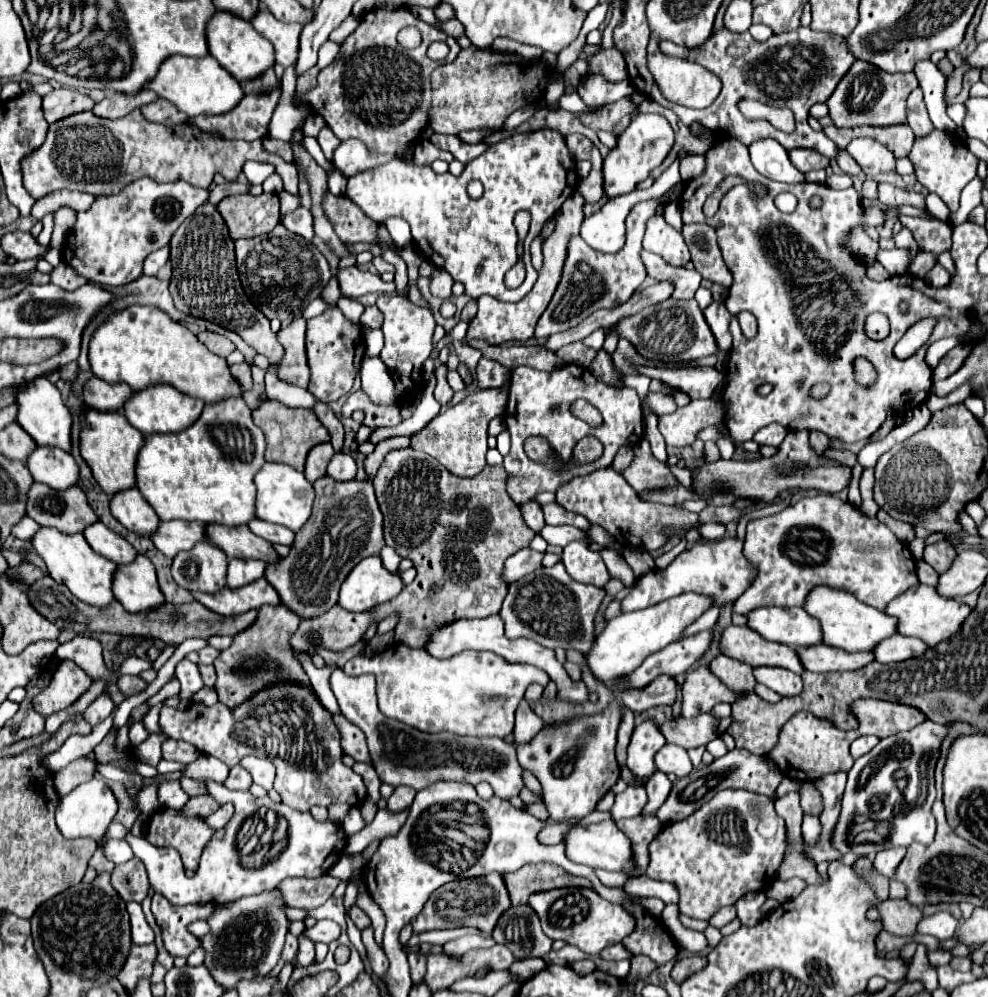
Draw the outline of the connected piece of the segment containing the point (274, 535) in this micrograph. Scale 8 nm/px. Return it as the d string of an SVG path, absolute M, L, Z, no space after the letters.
M252 519L248 523L250 531L262 539L266 539L268 543L280 543L280 545L292 545L294 543L294 533L288 527L276 525L276 523L264 523L262 519Z

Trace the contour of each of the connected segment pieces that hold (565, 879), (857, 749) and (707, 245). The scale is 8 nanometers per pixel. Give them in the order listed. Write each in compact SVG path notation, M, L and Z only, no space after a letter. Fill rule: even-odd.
M534 863L526 865L514 873L504 873L504 883L510 893L512 905L524 905L530 895L560 887L592 887L586 877L576 877L566 873L562 867L554 863Z
M868 735L868 737L862 737L862 739L856 739L856 741L852 743L852 747L850 747L852 757L854 757L854 759L858 759L858 757L862 757L862 755L870 753L870 751L876 747L876 743L878 743L878 741L880 741L880 739L878 739L878 737L874 737L874 735Z
M692 223L682 225L682 237L690 249L694 269L704 279L730 288L732 274L720 255L720 247L716 243L716 231L706 223Z

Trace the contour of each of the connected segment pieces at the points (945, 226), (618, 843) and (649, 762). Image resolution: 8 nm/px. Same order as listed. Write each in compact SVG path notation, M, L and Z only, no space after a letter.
M900 217L900 223L912 231L916 243L924 251L942 255L952 247L952 225L948 221L924 219L924 217Z
M612 819L608 821L600 821L594 825L578 825L572 827L566 835L564 835L564 845L566 845L566 857L574 863L580 865L588 865L592 869L600 867L606 871L624 871L630 873L634 863L632 863L632 847L630 847L630 839L616 827L616 823Z
M650 719L638 725L632 733L628 745L628 763L626 767L636 777L636 785L646 785L646 781L656 773L654 755L664 745L664 737L658 731L658 725Z

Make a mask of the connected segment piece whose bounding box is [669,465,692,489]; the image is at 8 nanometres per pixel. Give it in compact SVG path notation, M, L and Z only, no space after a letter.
M676 465L669 466L669 468L680 483L689 489L692 488L692 477L689 469L686 467L679 468Z

